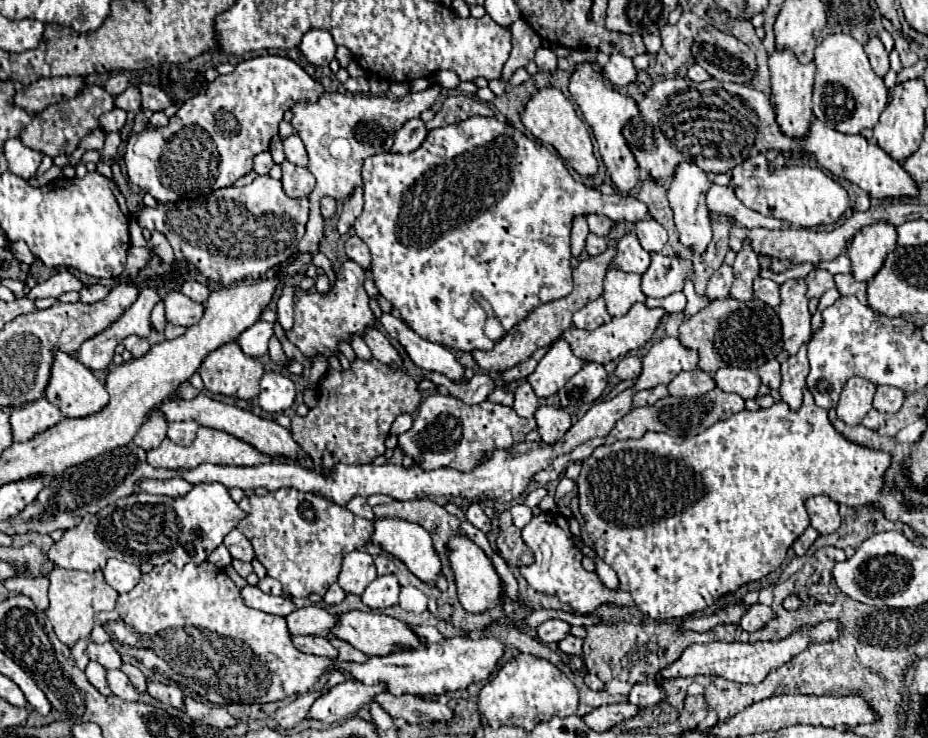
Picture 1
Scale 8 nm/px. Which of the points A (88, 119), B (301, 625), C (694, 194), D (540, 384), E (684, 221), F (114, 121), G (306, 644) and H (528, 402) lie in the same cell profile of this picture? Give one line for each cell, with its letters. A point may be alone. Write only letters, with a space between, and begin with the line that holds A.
A
B
C E
D
F
G
H

